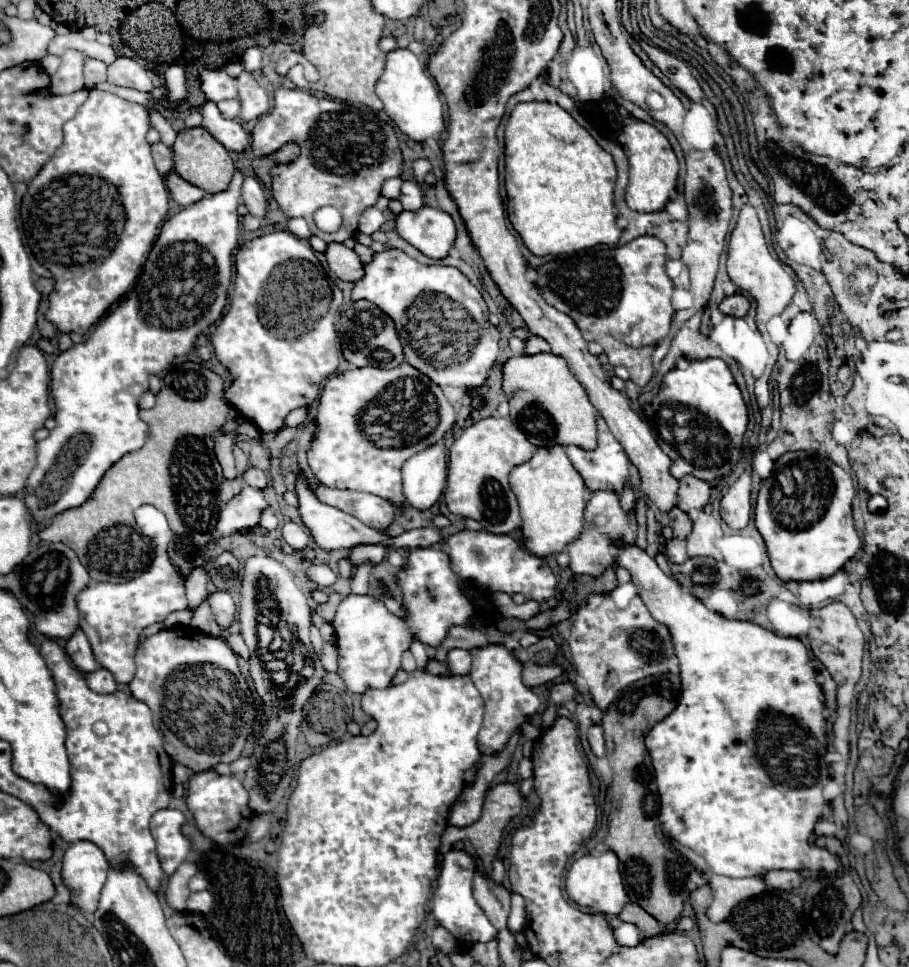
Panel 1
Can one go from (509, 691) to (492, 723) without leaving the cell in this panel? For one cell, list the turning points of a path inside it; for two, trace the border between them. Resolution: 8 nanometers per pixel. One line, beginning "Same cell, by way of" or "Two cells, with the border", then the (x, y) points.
Same cell, by way of (506, 708)

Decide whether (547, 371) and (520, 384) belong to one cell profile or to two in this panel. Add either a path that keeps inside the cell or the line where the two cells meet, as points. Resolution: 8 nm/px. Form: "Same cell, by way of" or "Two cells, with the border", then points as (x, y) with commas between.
Same cell, by way of (536, 382)

